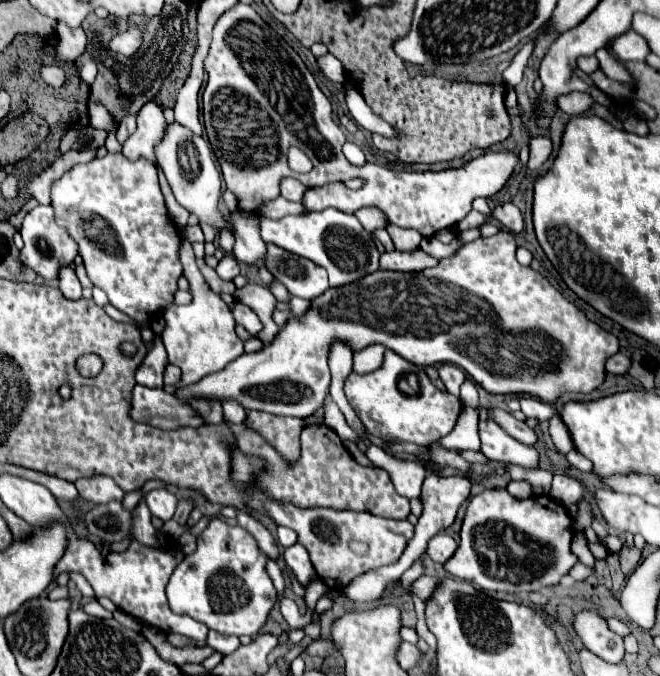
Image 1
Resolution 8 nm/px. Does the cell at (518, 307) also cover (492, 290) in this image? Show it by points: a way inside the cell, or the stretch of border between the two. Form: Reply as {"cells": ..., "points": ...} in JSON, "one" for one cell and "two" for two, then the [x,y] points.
{"cells":"one","points":[[503,303]]}

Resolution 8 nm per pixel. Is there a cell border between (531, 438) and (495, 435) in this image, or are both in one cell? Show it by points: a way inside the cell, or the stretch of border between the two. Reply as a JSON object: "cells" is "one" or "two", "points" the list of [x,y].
{"cells":"two","points":[[491,416],[497,424],[501,425],[501,428],[505,429],[507,434],[510,434],[523,444],[534,447]]}

